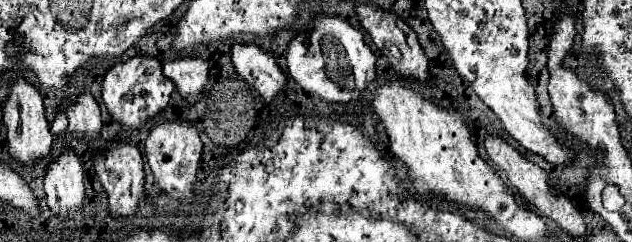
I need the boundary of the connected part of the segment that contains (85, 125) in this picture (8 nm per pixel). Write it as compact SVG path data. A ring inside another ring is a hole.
M89 91L79 93L73 99L73 105L65 107L65 115L69 121L69 135L71 137L83 137L83 135L97 135L101 129L101 115L99 115L99 105L93 99Z

